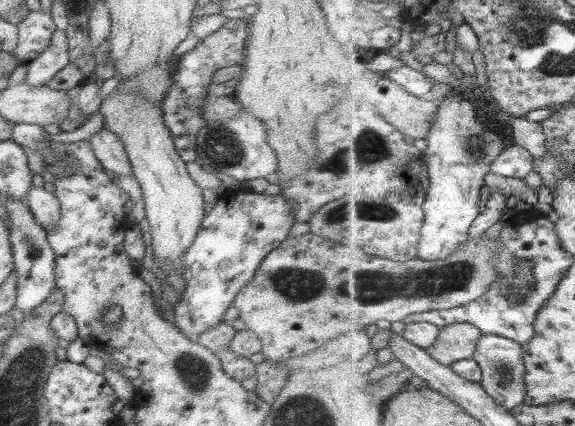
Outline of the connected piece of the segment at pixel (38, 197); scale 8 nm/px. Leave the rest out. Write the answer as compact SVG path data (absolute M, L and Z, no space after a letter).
M31 185L27 190L27 208L33 216L35 223L46 231L55 227L60 218L60 206L53 193L48 193L43 187Z

